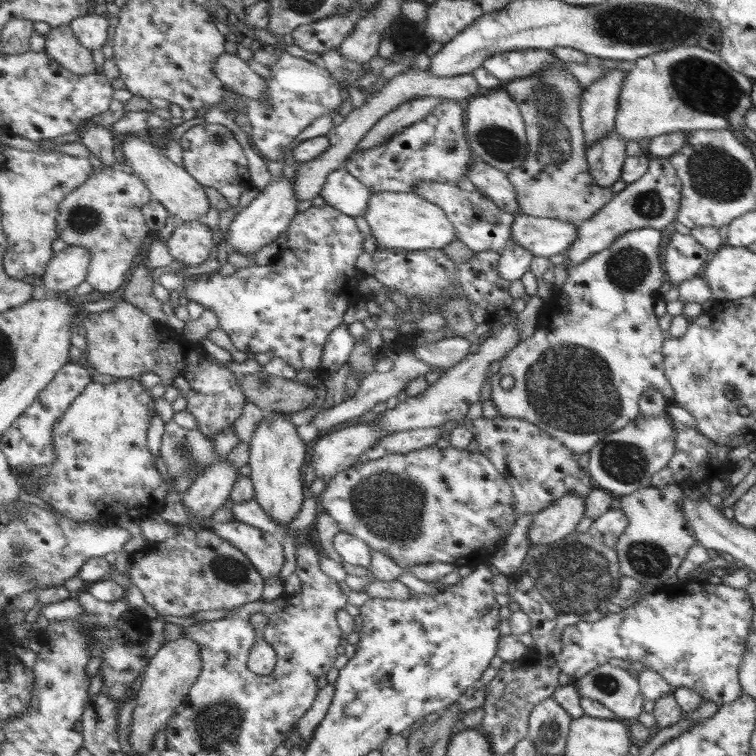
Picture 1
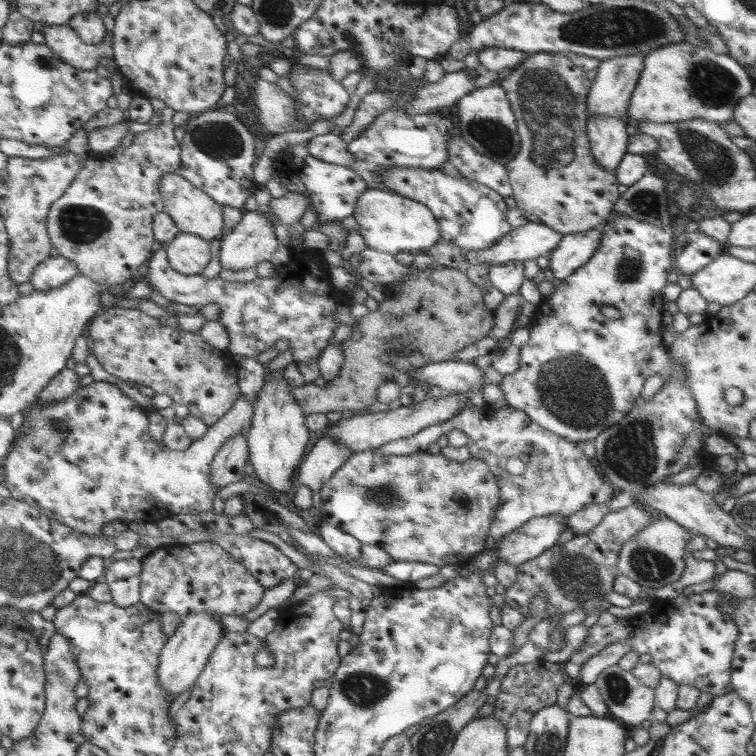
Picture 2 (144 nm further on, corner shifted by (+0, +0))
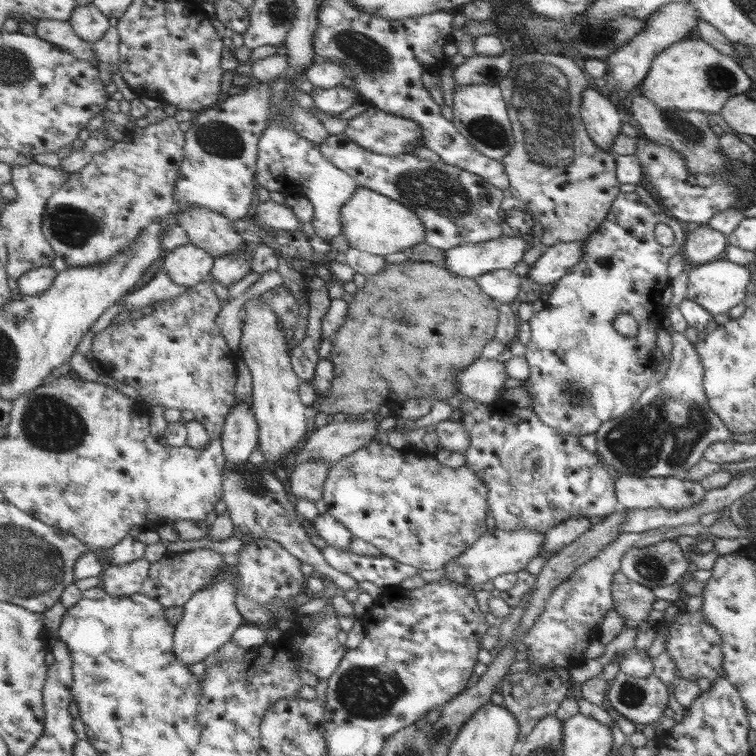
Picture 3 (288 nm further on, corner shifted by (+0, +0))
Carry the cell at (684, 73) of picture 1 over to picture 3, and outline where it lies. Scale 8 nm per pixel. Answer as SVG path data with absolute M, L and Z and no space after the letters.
M681 40L661 50L639 84L637 92L647 98L659 112L703 112L719 114L727 100L735 94L745 94L753 88L753 82L743 68L729 56L719 54L703 40Z

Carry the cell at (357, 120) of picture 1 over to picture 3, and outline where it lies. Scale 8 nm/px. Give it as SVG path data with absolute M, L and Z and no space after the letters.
M273 200L261 202L257 206L257 220L255 222L259 226L265 222L271 228L283 230L283 232L301 232L301 228L303 228L303 222L293 212L293 208L279 204L279 202L273 202Z

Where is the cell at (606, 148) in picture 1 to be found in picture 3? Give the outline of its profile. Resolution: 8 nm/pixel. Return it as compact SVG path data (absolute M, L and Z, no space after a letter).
M593 88L585 90L581 96L581 120L589 140L597 150L613 156L613 142L621 134L623 112L615 102L605 100Z

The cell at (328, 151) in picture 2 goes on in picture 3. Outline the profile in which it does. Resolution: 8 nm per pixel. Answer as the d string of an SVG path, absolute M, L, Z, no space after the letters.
M345 134L327 136L321 144L321 154L325 154L327 162L353 176L361 188L369 188L413 208L425 222L425 244L451 250L463 244L489 242L505 234L501 230L503 212L499 210L503 190L481 176L471 176L443 162L429 164L415 156L377 156L353 144Z

